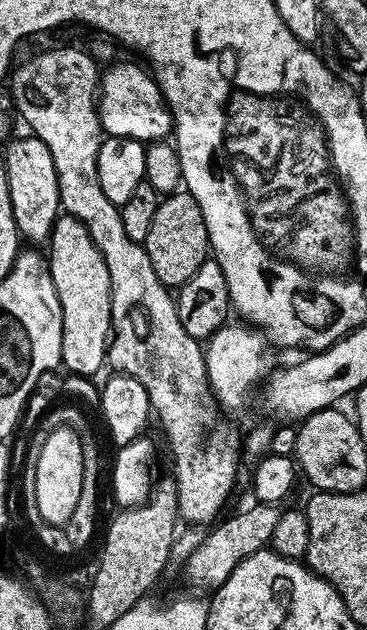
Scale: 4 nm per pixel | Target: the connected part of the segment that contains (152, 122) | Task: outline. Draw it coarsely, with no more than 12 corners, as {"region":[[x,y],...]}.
{"region":[[115,64],[97,97],[107,136],[172,135],[171,110],[146,67]]}

